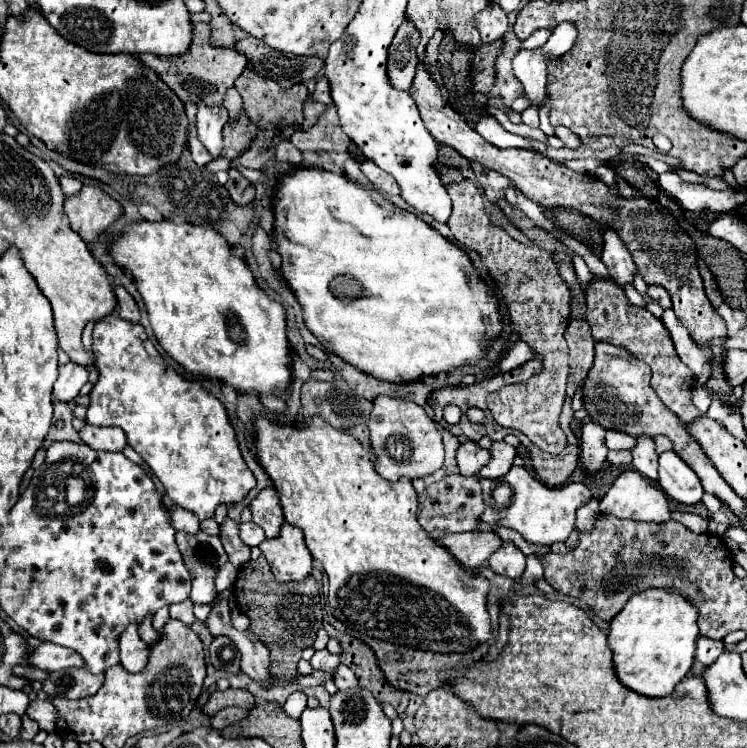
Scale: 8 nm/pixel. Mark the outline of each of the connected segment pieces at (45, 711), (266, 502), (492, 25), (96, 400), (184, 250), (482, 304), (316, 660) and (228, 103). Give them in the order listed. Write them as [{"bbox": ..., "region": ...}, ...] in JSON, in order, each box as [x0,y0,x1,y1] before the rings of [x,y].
[{"bbox":[27,700,55,732],"region":[[[33,700],[27,708],[27,716],[33,718],[41,730],[55,732],[55,706],[49,700]]]},{"bbox":[249,486,283,538],"region":[[[273,486],[263,488],[253,498],[249,508],[253,512],[253,522],[265,530],[265,536],[275,538],[279,534],[281,524],[283,524],[283,512],[281,512],[277,490]]]},{"bbox":[475,4,509,44],"region":[[[489,4],[483,12],[477,14],[475,20],[477,20],[477,30],[481,34],[481,42],[485,44],[499,40],[509,28],[507,14],[497,4]]]},{"bbox":[85,314,257,520],"region":[[[117,314],[105,316],[95,324],[93,352],[97,358],[99,380],[89,394],[91,404],[87,408],[85,422],[99,428],[123,428],[129,446],[151,466],[151,470],[165,488],[165,496],[173,504],[191,510],[199,520],[205,520],[213,516],[215,508],[221,502],[241,502],[243,496],[251,488],[255,488],[257,480],[243,460],[237,434],[231,426],[225,406],[213,394],[205,392],[199,382],[189,382],[179,376],[171,366],[167,366],[155,350],[153,342],[147,338],[145,328],[141,324],[121,320]]]},{"bbox":[111,220,293,400],"region":[[[163,220],[163,222],[139,222],[139,224],[131,224],[125,226],[123,236],[119,236],[117,240],[111,242],[111,254],[115,258],[115,262],[119,266],[125,266],[131,270],[133,280],[137,284],[137,288],[141,288],[141,298],[147,306],[147,314],[149,314],[149,322],[151,328],[159,340],[159,344],[163,346],[163,350],[167,354],[171,354],[173,360],[177,360],[187,372],[203,376],[203,378],[215,378],[219,382],[225,382],[229,386],[233,386],[237,392],[255,392],[259,396],[263,394],[273,394],[281,400],[287,400],[287,392],[293,380],[293,358],[291,358],[291,346],[287,340],[287,318],[285,318],[285,308],[267,296],[267,292],[263,288],[259,288],[259,284],[253,280],[253,274],[249,270],[249,266],[237,258],[231,252],[231,246],[227,244],[227,240],[223,240],[223,236],[219,236],[219,232],[215,232],[213,228],[203,228],[203,226],[191,226],[191,224],[177,224],[171,220]]]},{"bbox":[275,168,503,384],"region":[[[293,168],[287,176],[283,176],[277,184],[277,204],[275,204],[275,242],[277,252],[281,254],[281,274],[285,276],[289,288],[297,296],[299,304],[303,306],[303,318],[307,328],[319,338],[319,342],[335,356],[343,358],[345,362],[353,364],[361,372],[367,372],[369,376],[375,376],[379,380],[405,384],[405,382],[417,382],[421,376],[437,376],[437,374],[449,374],[465,364],[477,364],[487,356],[487,348],[491,342],[489,330],[497,330],[501,334],[503,330],[503,318],[499,310],[499,298],[489,290],[489,286],[477,286],[477,282],[469,282],[469,256],[451,240],[443,238],[435,228],[431,228],[427,222],[423,222],[419,216],[397,208],[391,200],[383,198],[377,190],[363,188],[361,184],[349,180],[347,176],[337,176],[327,170],[317,168]]]},{"bbox":[311,650,339,672],"region":[[[317,650],[311,658],[311,666],[325,672],[335,672],[335,668],[339,666],[339,656],[329,654],[327,650]]]},{"bbox":[225,88,243,124],"region":[[[229,88],[229,92],[225,94],[225,108],[229,112],[227,124],[235,124],[243,112],[243,100],[239,98],[239,92],[235,88]]]}]

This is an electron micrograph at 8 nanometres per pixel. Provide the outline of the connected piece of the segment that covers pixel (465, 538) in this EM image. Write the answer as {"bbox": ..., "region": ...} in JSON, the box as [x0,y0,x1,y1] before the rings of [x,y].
{"bbox":[437,532,503,570],"region":[[[465,532],[465,534],[449,534],[437,540],[445,546],[465,568],[477,570],[485,564],[485,560],[495,552],[503,540],[495,532]]]}

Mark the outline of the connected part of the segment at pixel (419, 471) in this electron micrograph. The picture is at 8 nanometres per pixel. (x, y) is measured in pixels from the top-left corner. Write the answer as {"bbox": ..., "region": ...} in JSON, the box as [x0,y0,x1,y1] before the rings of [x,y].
{"bbox":[369,396,443,480],"region":[[[377,396],[373,400],[373,410],[369,418],[369,432],[371,432],[371,446],[377,456],[375,470],[387,480],[399,478],[423,478],[433,474],[443,466],[443,444],[441,434],[435,422],[427,416],[427,412],[411,402],[399,400],[389,396]]]}

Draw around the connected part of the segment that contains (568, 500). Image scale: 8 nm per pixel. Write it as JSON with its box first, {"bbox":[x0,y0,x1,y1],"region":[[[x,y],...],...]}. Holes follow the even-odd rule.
{"bbox":[481,466,591,546],"region":[[[511,466],[507,476],[503,476],[501,480],[481,478],[481,486],[483,486],[483,496],[489,498],[487,508],[481,514],[481,520],[487,522],[489,526],[499,524],[505,528],[513,528],[529,544],[541,544],[541,546],[549,546],[553,542],[565,542],[575,526],[577,508],[581,508],[591,498],[591,490],[585,484],[565,484],[559,488],[551,488],[551,486],[543,484],[539,478],[535,478],[523,466]],[[503,482],[509,484],[511,496],[505,506],[497,506],[493,500],[493,490]]]}

